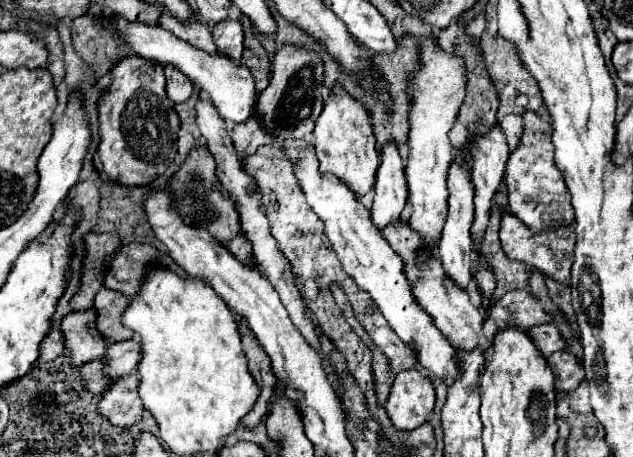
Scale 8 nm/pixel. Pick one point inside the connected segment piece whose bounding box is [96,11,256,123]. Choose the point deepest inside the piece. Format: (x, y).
(230, 87)

